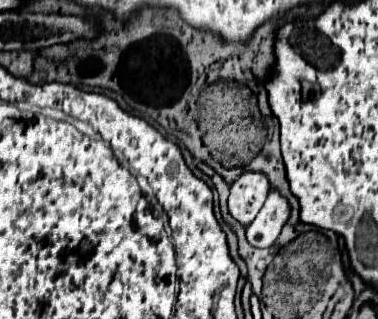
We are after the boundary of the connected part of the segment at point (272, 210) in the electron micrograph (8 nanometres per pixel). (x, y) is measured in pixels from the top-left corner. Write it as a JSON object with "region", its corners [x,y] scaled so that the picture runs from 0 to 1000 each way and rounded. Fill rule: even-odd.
{"region":[[[720,586],[683,680],[651,718],[651,743],[672,774],[720,774],[762,687],[767,636],[735,592]]]}

